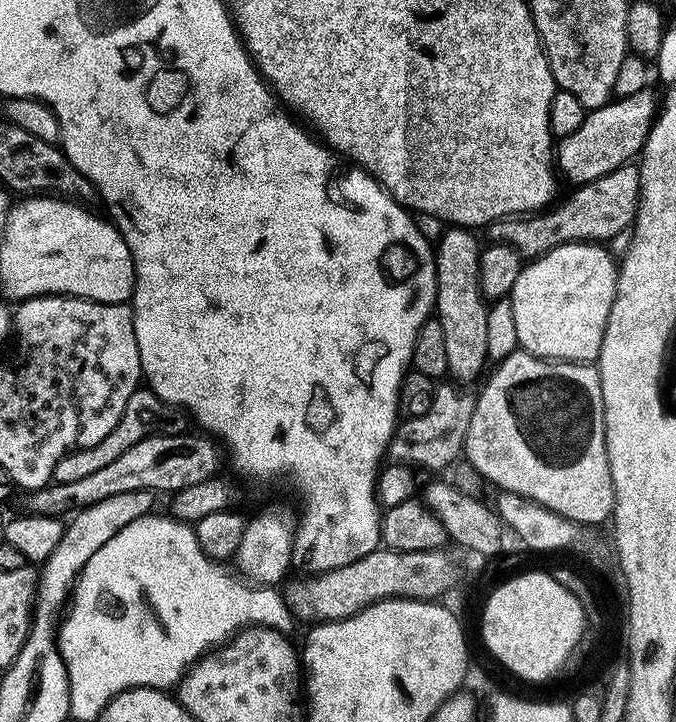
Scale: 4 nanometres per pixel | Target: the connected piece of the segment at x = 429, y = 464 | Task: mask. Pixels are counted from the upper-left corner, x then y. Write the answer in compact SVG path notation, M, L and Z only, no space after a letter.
M444 382L437 387L434 404L422 418L404 420L399 425L396 437L392 439L390 456L397 465L409 465L413 469L429 468L432 472L440 472L448 468L456 459L463 457L468 442L470 422L474 418L477 397L471 396L464 388Z

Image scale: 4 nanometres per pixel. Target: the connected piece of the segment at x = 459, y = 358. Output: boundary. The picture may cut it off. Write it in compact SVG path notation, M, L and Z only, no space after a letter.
M449 227L438 241L436 269L438 270L438 294L436 295L435 319L442 322L446 330L446 354L452 368L465 368L472 372L476 368L476 352L467 348L468 339L476 336L476 344L486 342L489 301L480 281L480 254L482 244L476 241L477 233L467 228Z

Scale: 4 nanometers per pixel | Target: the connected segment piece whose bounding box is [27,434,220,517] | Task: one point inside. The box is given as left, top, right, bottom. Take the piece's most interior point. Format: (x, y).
(161, 463)

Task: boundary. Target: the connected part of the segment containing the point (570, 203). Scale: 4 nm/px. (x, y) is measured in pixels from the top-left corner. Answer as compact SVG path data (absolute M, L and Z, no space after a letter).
M629 166L614 170L614 174L598 178L598 182L577 187L573 192L576 192L573 196L568 196L565 200L563 197L559 203L545 211L497 220L487 229L487 239L516 248L528 262L541 260L554 250L571 244L607 245L635 225L636 216L640 213L642 194L640 169Z

